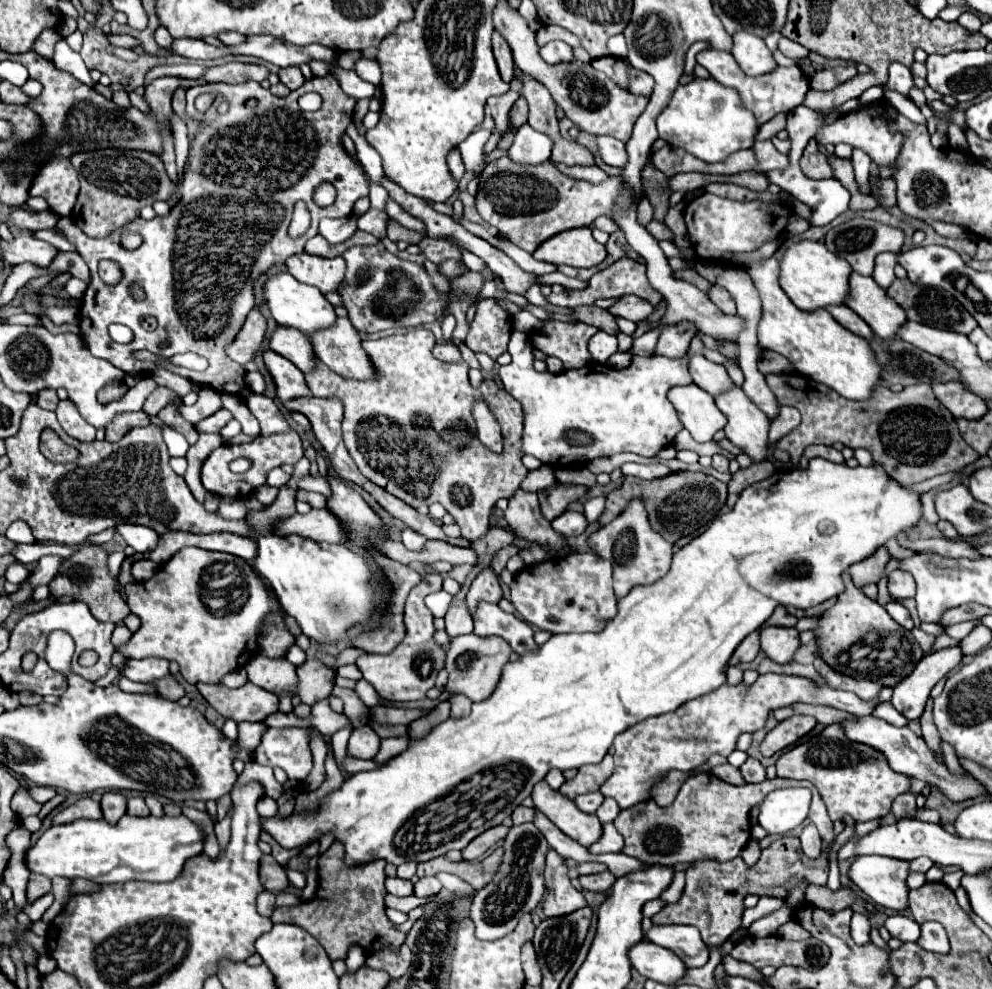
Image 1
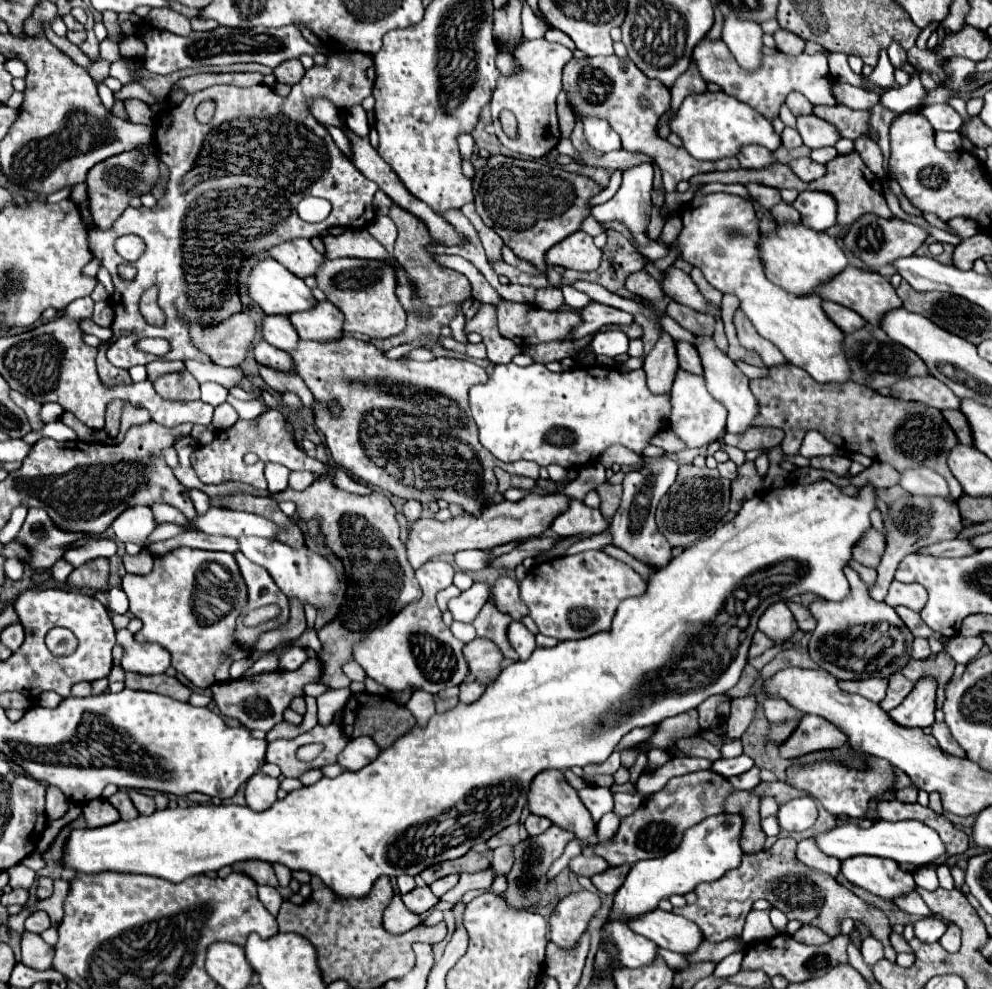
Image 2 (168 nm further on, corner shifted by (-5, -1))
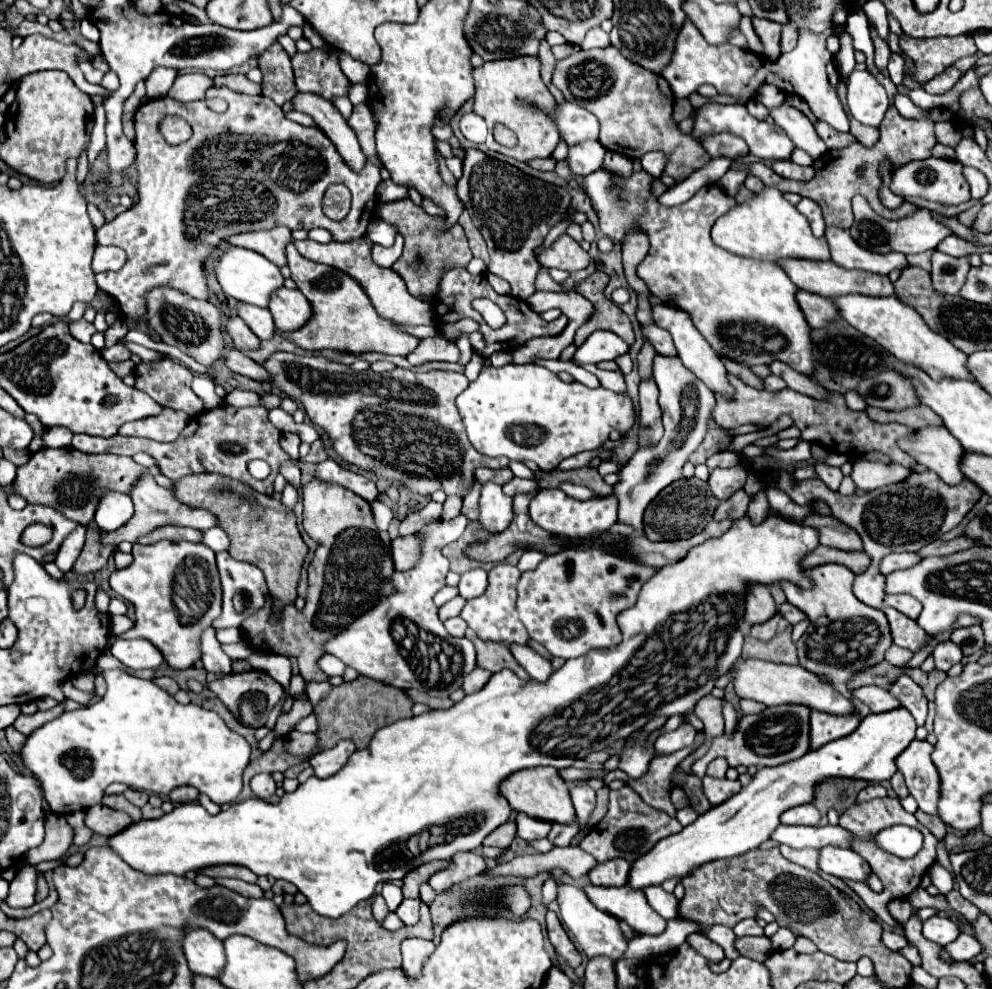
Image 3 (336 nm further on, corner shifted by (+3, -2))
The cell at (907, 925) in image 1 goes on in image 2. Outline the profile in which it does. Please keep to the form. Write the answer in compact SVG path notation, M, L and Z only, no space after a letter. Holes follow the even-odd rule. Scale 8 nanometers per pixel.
M923 917L913 923L915 937L923 943L935 943L945 933L945 921L937 917Z

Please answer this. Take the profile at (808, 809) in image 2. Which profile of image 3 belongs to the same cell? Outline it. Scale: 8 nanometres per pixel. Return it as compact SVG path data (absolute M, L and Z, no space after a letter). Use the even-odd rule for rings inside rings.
M813 804L795 806L795 808L781 814L783 824L809 824L809 826L815 826L819 822L819 818L821 818L821 814Z

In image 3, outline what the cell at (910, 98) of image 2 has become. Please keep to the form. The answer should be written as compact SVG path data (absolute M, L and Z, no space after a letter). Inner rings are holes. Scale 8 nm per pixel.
M892 53L887 68L889 68L889 76L891 76L893 84L899 86L903 82L903 78L905 78L905 61L902 56Z

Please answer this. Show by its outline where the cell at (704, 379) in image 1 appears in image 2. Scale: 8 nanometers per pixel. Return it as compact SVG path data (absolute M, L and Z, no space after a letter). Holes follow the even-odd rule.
M675 341L675 345L677 345L679 367L691 371L693 375L703 375L703 363L699 359L699 351L691 343L683 343L683 341Z

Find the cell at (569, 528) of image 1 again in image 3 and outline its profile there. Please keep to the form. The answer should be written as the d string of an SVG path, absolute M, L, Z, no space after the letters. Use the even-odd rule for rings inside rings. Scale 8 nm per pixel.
M555 488L555 490L539 490L535 494L535 498L529 504L529 516L537 526L541 526L547 532L587 538L587 536L597 536L609 530L617 522L617 506L619 504L615 500L615 494L607 498L591 498L581 502L581 500L573 500L571 496Z

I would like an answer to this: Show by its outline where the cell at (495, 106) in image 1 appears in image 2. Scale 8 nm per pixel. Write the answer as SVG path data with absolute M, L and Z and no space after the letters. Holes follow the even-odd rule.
M535 39L535 41L523 41L515 49L515 57L523 67L523 73L511 75L511 77L499 77L497 87L493 91L491 99L491 109L493 109L493 125L495 125L495 135L499 141L521 155L529 155L533 159L541 159L547 155L559 141L559 125L557 125L557 115L555 115L555 99L561 91L561 69L563 65L569 63L573 53L559 45L559 43L549 43L545 39ZM503 109L509 109L517 117L517 137L507 137L501 129L499 123L499 113Z

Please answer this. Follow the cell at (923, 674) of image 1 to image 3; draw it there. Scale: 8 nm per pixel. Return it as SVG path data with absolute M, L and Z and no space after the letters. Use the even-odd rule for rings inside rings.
M907 708L869 714L861 720L859 728L845 738L811 750L799 760L791 760L783 766L757 768L757 774L751 778L751 782L743 786L733 798L701 814L679 834L659 840L651 852L635 860L629 886L643 890L645 886L663 884L673 876L685 878L695 868L711 860L733 858L745 854L747 850L759 848L779 826L779 816L789 808L813 802L815 786L829 778L851 778L867 782L889 780L897 770L895 758L911 744L911 740L915 740L915 728L917 724Z

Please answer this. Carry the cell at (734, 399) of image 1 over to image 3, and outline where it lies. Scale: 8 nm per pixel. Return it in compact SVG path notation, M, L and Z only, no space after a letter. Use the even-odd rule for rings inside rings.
M657 304L651 308L653 312L653 320L657 326L665 328L671 336L673 336L673 342L675 342L675 348L677 348L677 356L681 358L681 362L713 392L725 392L725 394L731 394L733 388L731 384L727 382L727 370L723 366L723 362L719 360L719 356L713 352L713 348L707 344L707 340L703 340L703 336L697 332L697 328L693 326L691 318L687 312L683 312L681 308L675 308L675 306L669 306L669 304Z

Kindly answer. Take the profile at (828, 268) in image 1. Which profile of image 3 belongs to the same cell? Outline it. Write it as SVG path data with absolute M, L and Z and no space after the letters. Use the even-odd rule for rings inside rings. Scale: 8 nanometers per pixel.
M763 188L761 192L755 192L747 202L735 204L731 212L723 214L713 226L713 242L739 256L771 262L785 256L809 260L831 258L825 238L815 238L811 234L807 218L799 214L797 208L791 202L787 202L777 188Z

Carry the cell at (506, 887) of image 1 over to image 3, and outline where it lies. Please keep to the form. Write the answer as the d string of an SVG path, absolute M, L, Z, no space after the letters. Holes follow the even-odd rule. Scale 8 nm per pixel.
M573 820L571 824L553 824L553 830L549 832L549 840L555 846L569 846L573 836L577 836L579 832L579 820Z

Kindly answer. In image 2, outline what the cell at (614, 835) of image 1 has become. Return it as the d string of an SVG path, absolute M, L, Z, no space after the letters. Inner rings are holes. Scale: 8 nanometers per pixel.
M607 813L597 823L597 839L599 843L609 843L615 839L615 831L619 829L619 817L615 813Z

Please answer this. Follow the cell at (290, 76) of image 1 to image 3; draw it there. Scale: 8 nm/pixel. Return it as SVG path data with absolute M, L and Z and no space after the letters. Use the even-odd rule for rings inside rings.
M273 44L257 58L257 66L263 74L263 96L271 98L277 106L283 106L297 94L293 68L289 54L281 48L281 44Z

